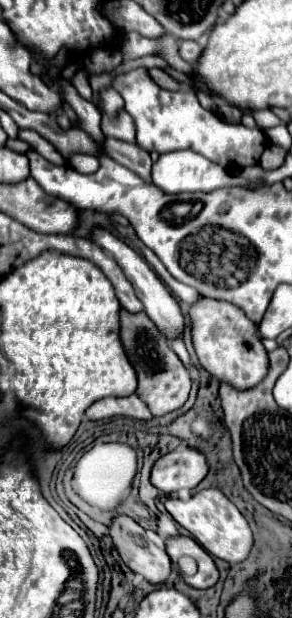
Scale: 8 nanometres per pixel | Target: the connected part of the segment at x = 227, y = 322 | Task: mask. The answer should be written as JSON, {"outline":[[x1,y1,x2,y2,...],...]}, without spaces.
{"outline":[[201,299,191,305,193,319,193,345,205,371,215,375,219,381,229,381,235,389,249,389,261,381,267,373,267,351,255,333,255,323,241,313,235,305]]}

